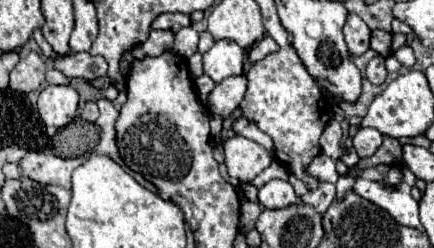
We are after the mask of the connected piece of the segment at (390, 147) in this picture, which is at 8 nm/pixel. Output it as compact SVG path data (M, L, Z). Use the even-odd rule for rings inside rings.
M385 136L379 150L369 158L361 158L353 168L349 168L345 172L345 176L357 178L357 176L363 174L363 170L373 168L377 164L401 164L401 144L399 144L399 140Z

